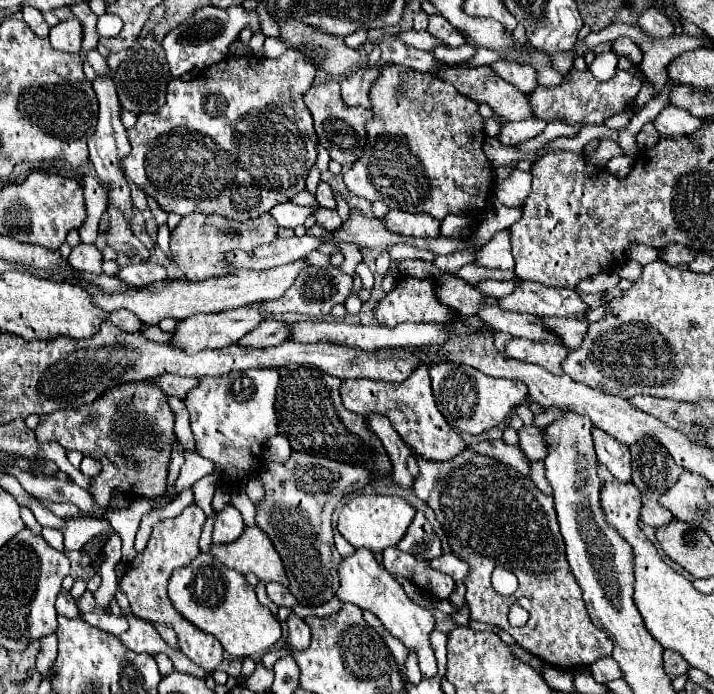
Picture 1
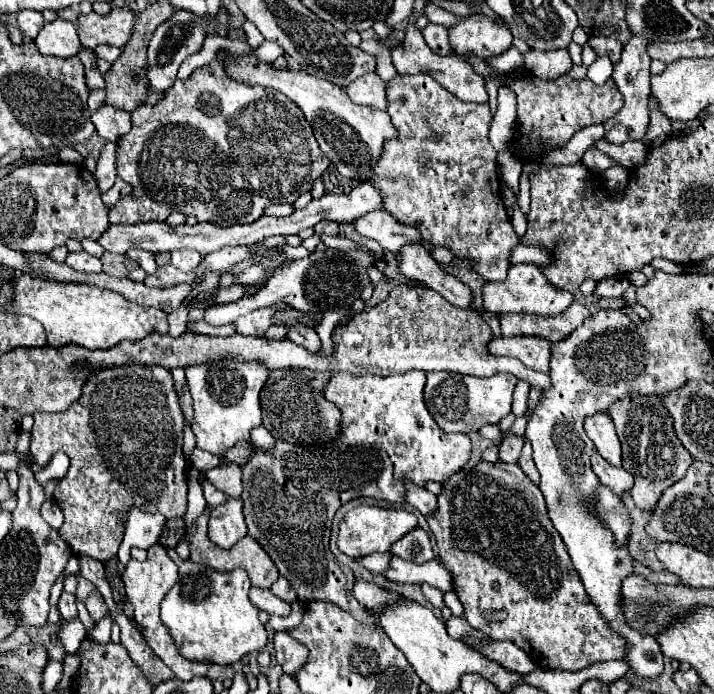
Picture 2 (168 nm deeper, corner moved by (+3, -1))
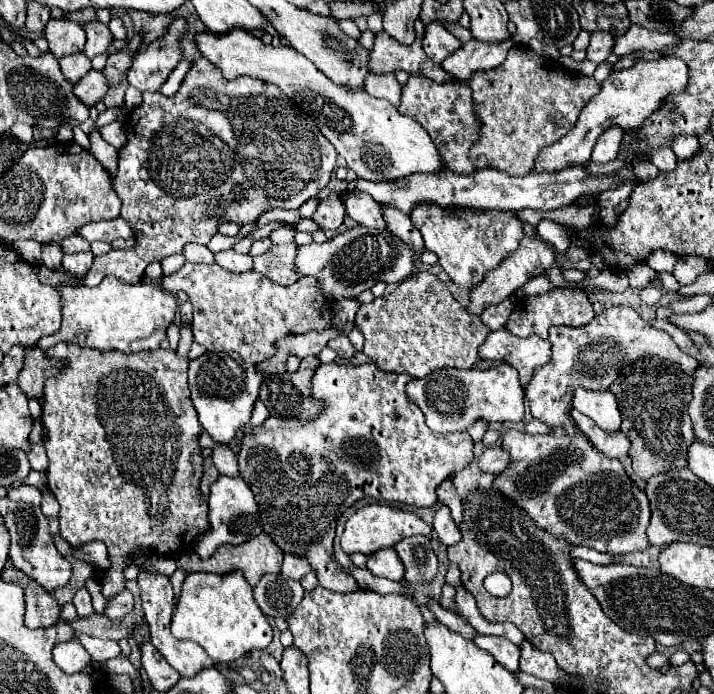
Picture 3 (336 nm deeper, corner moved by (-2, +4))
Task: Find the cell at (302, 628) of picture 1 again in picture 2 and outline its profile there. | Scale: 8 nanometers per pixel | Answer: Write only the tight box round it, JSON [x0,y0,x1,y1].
[274,631,308,677]

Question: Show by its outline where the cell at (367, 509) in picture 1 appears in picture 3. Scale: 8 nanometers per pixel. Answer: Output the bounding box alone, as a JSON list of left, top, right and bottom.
[341,504,431,554]

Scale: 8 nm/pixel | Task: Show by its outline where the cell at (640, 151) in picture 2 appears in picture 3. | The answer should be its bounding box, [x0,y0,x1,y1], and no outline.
[649,146,677,170]

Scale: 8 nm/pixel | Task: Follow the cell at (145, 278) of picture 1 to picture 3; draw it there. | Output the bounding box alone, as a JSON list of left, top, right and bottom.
[163,264,331,364]

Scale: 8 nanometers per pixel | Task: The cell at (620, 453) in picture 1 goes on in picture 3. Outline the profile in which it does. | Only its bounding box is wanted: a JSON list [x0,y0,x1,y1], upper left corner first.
[573,390,621,434]

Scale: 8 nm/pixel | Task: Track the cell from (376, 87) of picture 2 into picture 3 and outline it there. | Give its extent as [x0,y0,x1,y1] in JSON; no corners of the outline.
[363,74,401,106]

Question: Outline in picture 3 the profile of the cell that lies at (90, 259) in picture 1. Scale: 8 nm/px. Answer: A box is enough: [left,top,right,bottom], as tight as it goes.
[63,252,93,276]

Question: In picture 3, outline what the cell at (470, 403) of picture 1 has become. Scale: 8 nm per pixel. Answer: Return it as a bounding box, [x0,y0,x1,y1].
[407,364,525,434]

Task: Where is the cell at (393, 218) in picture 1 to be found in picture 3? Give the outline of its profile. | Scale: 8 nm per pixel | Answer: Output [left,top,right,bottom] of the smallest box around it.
[343,192,387,230]

